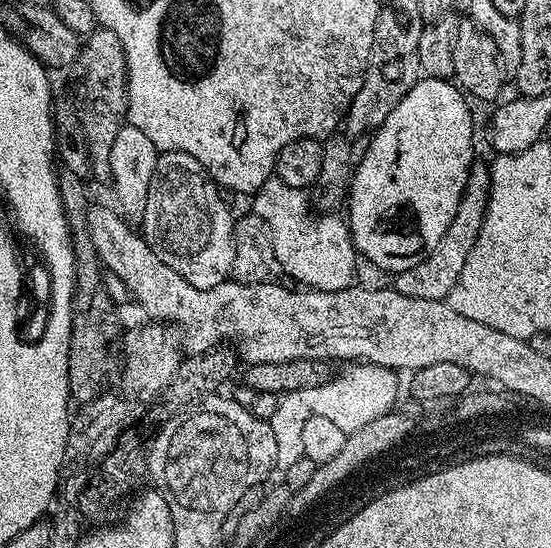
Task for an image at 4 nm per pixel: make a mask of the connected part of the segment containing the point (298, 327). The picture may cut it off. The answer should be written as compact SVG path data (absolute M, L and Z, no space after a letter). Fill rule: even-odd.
M95 203L88 214L88 226L90 227L90 235L94 238L96 254L102 259L105 271L111 276L120 278L120 282L124 282L124 286L128 286L131 297L135 301L138 299L139 306L150 315L147 317L151 321L161 322L169 326L177 326L179 329L190 328L190 332L194 336L183 335L180 340L181 347L187 353L210 352L216 347L225 345L227 342L233 342L236 345L237 355L247 365L259 364L260 362L292 362L293 360L325 360L327 362L342 360L341 362L378 364L381 368L393 368L395 370L401 370L401 368L417 370L424 366L433 366L436 362L446 362L446 352L450 352L450 348L456 350L456 352L508 352L510 354L510 338L512 337L510 334L500 334L500 330L492 330L492 326L484 326L484 322L476 322L473 318L464 318L464 314L456 314L456 310L452 310L452 306L446 300L408 298L408 294L400 294L393 286L386 286L386 288L358 288L359 286L351 286L344 290L336 290L335 292L319 292L317 290L299 290L297 287L294 287L295 289L285 288L282 284L274 284L275 282L238 284L231 278L225 280L220 286L197 288L184 278L180 278L180 274L176 274L176 270L172 270L172 266L164 266L164 262L160 262L160 258L156 258L156 254L148 246L145 236L139 234L135 229L134 233L129 228L131 225L128 223L127 217L121 211L115 210L113 207L111 208L105 208L104 205Z

